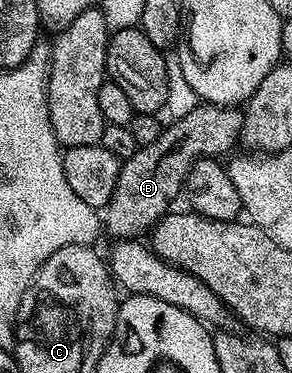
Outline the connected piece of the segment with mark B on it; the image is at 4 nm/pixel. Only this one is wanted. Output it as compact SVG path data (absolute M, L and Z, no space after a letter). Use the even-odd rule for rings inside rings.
M198 104L187 116L172 119L159 140L138 146L134 155L121 163L115 192L103 208L103 230L113 240L137 240L148 235L163 215L170 213L177 193L182 193L189 171L206 156L221 156L240 137L244 113L236 106Z

